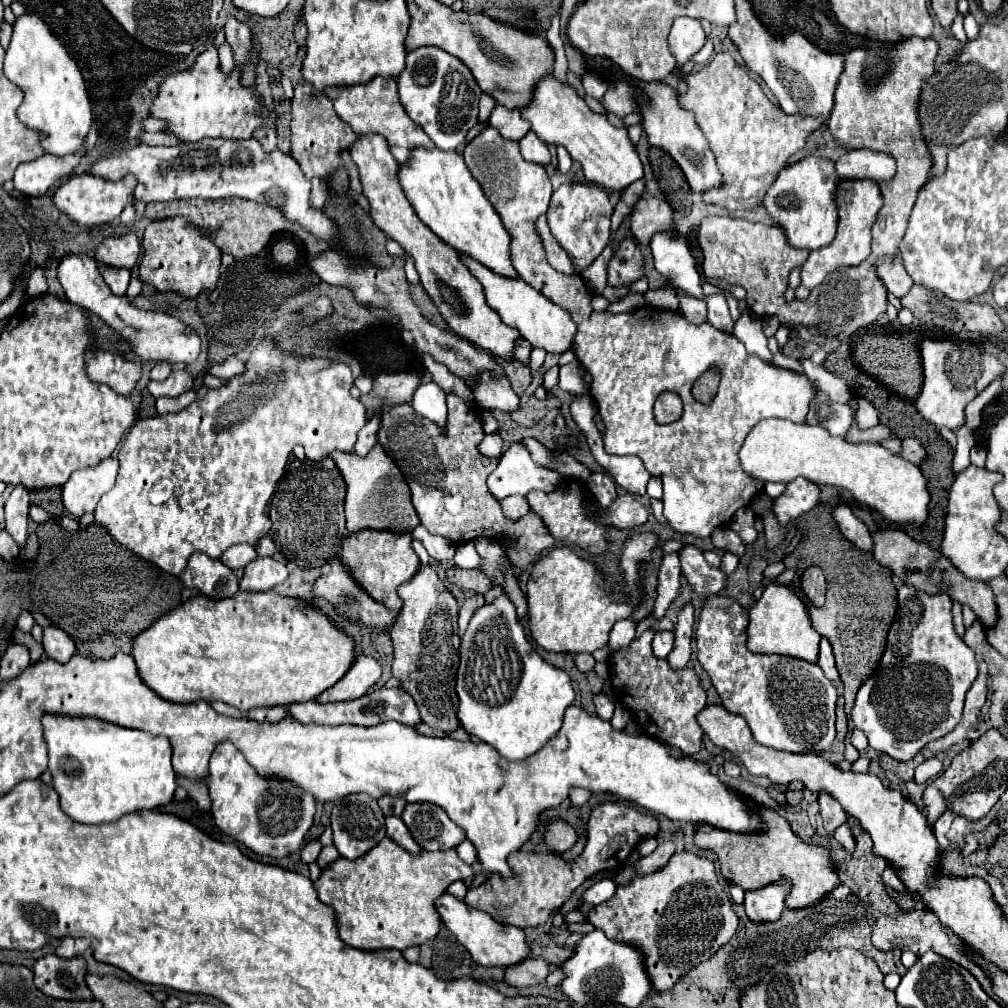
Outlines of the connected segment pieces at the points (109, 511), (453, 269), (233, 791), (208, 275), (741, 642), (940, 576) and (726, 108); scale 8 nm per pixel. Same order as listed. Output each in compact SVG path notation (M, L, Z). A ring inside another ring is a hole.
M263 340L251 354L249 362L247 362L247 372L241 376L235 376L229 380L227 386L219 388L219 390L209 390L201 400L195 400L193 404L189 404L187 408L183 408L181 412L175 414L161 414L155 418L147 418L147 420L139 420L127 434L121 450L119 450L119 474L115 480L115 486L103 494L101 502L95 508L95 522L103 524L109 534L123 546L127 546L129 550L133 550L135 554L139 554L141 558L157 564L161 570L179 576L183 572L183 568L187 566L187 560L193 552L205 552L211 558L219 558L229 546L237 544L237 542L247 542L251 546L257 544L259 538L267 536L271 530L271 520L267 514L267 504L275 492L275 484L279 482L279 478L283 476L283 468L285 462L289 458L289 454L293 452L295 444L305 446L307 458L309 460L321 460L325 458L329 452L333 450L343 450L343 452L353 452L353 444L357 440L357 432L361 430L361 426L365 426L365 408L359 400L353 400L353 396L349 394L349 388L353 386L353 376L351 376L351 368L343 362L333 362L333 360L319 360L319 358L291 358L291 356L281 356L277 350L273 350L269 346L269 340ZM159 478L169 478L175 484L175 492L169 498L169 502L159 504L159 506L149 506L149 490L151 486L159 480Z
M367 134L367 136L359 136L359 140L351 146L351 158L359 168L359 176L361 176L361 184L363 184L363 194L367 196L369 204L371 204L371 218L373 222L391 238L395 240L405 254L409 254L415 262L415 270L421 278L421 284L425 288L425 292L429 294L431 302L437 306L437 310L441 312L443 320L447 322L449 330L455 332L457 336L469 340L473 346L487 350L489 354L493 354L495 358L503 358L507 362L515 362L515 344L517 340L521 340L521 334L517 330L511 330L511 326L505 326L497 314L497 310L489 308L489 304L485 302L485 292L483 286L477 284L477 278L473 278L471 270L467 270L467 266L463 266L459 254L451 248L445 246L445 242L441 242L441 238L437 238L415 214L411 202L405 198L401 184L397 182L397 170L399 164L393 158L389 144L385 142L383 136L377 134ZM441 286L453 290L461 302L461 306L453 306L449 302L445 302L445 298L441 298L443 290Z
M229 740L219 742L211 756L207 786L215 824L221 832L245 844L255 854L273 858L289 856L299 850L307 830L313 826L313 796L305 794L305 790L297 790L293 782L281 782L279 778L257 774L257 770Z
M183 216L151 222L143 236L143 256L139 262L139 280L153 286L157 292L177 292L183 298L195 298L201 292L211 292L221 274L221 250L209 234L201 234L193 222Z
M713 594L703 600L699 624L695 630L699 662L711 676L711 682L721 696L725 710L743 716L749 722L749 728L757 742L763 746L785 750L785 752L823 752L831 748L835 738L835 704L837 704L837 690L823 676L823 670L817 664L809 664L799 658L777 656L777 654L753 654L747 648L747 634L745 626L749 624L749 614L729 596Z
M879 530L873 534L873 542L875 542L875 550L873 550L875 560L879 564L887 566L897 578L901 578L929 594L947 592L951 596L951 600L957 598L957 602L969 604L973 608L973 612L979 616L979 620L983 622L983 626L993 628L997 624L997 606L995 606L995 598L993 598L989 584L973 582L973 580L965 578L965 574L961 574L939 550L931 548L925 542L913 540L903 530Z
M721 52L715 54L713 60L703 66L701 70L689 74L685 78L685 82L689 84L689 92L679 96L681 106L685 106L685 110L691 110L697 118L697 124L701 126L703 134L707 136L711 150L717 158L717 166L723 174L723 184L719 188L707 190L701 194L705 204L715 204L721 206L729 212L733 210L751 210L751 208L759 208L769 186L775 182L775 176L779 174L781 168L787 166L787 160L791 154L799 152L807 138L821 130L825 126L823 118L813 118L813 116L801 116L801 114L785 114L783 110L779 110L779 106L775 106L761 90L759 82L755 82L749 72L729 54L729 52Z

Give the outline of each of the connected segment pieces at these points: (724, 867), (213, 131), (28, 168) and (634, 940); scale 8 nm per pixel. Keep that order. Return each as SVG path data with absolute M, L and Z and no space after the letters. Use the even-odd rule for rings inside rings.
M769 810L769 816L765 812L765 818L769 820L769 834L735 834L735 832L725 832L725 830L719 830L719 828L713 828L713 826L707 826L707 824L701 824L697 828L697 834L695 834L695 842L699 848L703 850L713 850L717 856L719 856L719 862L721 862L721 872L723 876L741 886L743 890L755 890L755 888L763 888L763 886L769 886L781 878L787 878L791 882L791 892L787 894L787 902L785 906L787 908L805 908L805 906L815 906L815 902L823 900L835 886L841 884L839 876L837 876L837 864L831 860L831 854L827 848L823 846L815 846L815 844L807 844L803 842L799 836L795 836L789 828L789 822L785 818L781 818L777 812Z
M209 46L199 56L197 64L191 70L177 72L165 78L151 112L155 118L165 118L169 122L167 130L177 134L185 142L195 142L201 138L219 138L219 136L241 140L241 138L251 138L257 128L275 126L275 110L273 110L271 86L269 86L269 74L265 70L265 62L259 62L255 90L243 88L239 82L239 68L235 68L231 76L225 76L221 72L215 46ZM255 96L265 98L265 104L271 110L271 120L263 120L261 116L257 116Z
M41 156L33 162L23 162L13 176L15 188L31 198L43 196L57 180L73 174L77 162L73 156Z
M675 852L661 870L639 876L629 886L617 886L613 898L589 912L589 922L613 940L639 946L647 956L653 988L663 992L725 946L737 932L739 916L719 884L713 862L691 852Z

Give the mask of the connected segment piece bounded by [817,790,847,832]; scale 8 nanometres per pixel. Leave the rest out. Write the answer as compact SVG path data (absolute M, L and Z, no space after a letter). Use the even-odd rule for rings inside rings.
M819 790L817 798L819 798L819 806L821 806L821 816L823 816L825 830L831 832L831 830L839 828L847 820L847 814L841 808L841 804L831 794L825 794L825 790Z

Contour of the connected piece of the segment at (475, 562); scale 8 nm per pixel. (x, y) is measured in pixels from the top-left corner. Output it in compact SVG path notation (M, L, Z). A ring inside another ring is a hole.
M463 542L461 546L457 546L453 561L457 568L476 569L481 564L481 556L477 554L473 542Z

